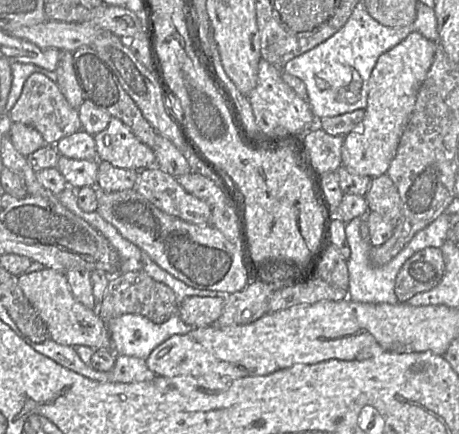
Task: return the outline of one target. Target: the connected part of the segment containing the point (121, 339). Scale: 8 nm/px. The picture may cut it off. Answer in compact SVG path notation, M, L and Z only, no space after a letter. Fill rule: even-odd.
M178 313L156 324L140 314L123 314L108 322L115 355L127 355L146 360L150 353L173 335L194 329L182 321Z

